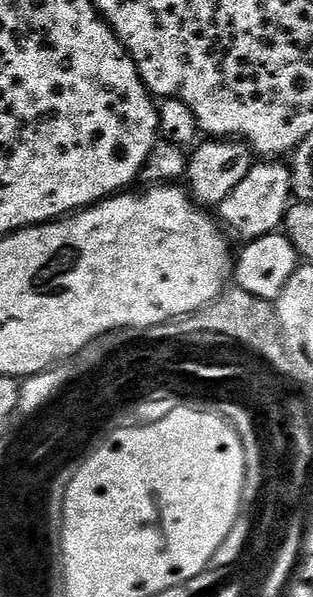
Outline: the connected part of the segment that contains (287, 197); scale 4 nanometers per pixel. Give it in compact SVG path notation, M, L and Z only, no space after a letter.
M260 160L252 165L250 172L246 172L246 180L222 200L218 218L233 235L236 233L243 240L261 238L277 233L283 227L284 217L293 201L291 169L280 160Z

